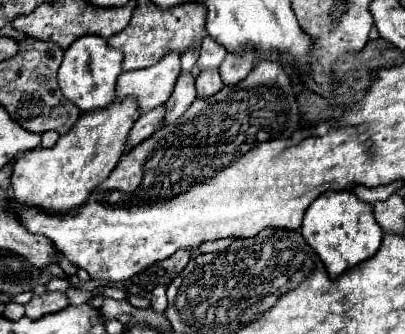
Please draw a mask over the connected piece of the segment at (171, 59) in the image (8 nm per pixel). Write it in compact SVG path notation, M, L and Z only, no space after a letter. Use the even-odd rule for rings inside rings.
M171 53L165 55L159 63L121 73L117 79L117 95L115 101L123 101L127 97L135 97L139 113L153 111L163 105L175 85L175 79L181 73L181 55Z

